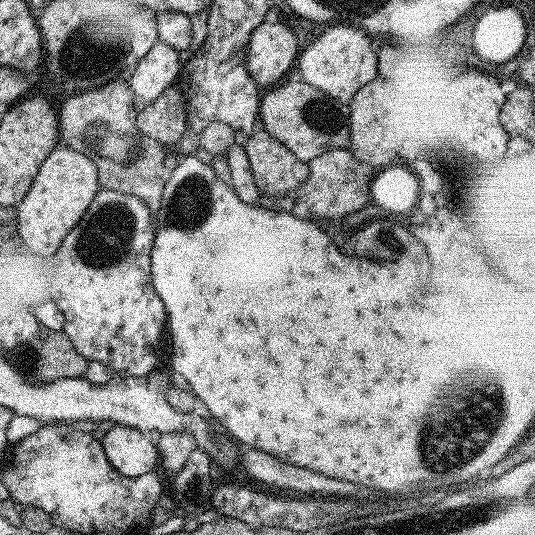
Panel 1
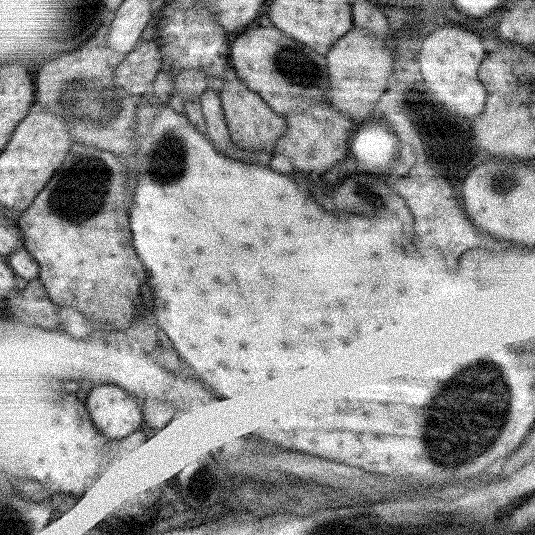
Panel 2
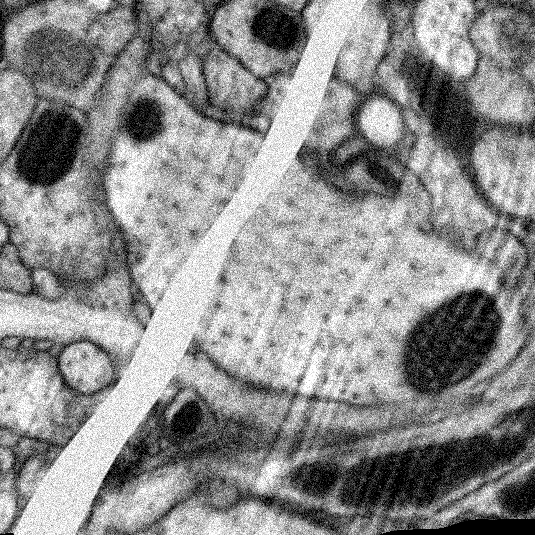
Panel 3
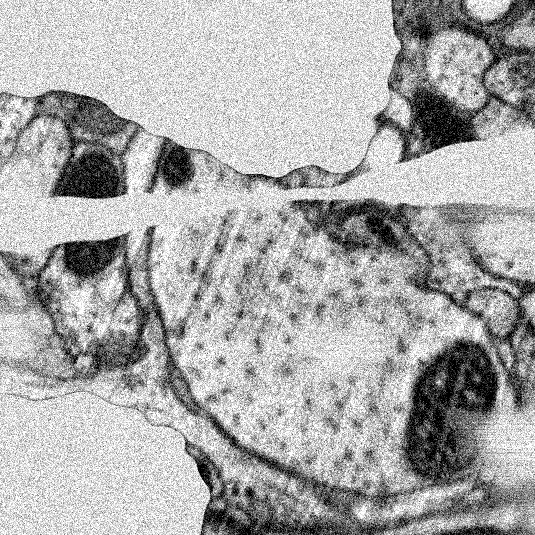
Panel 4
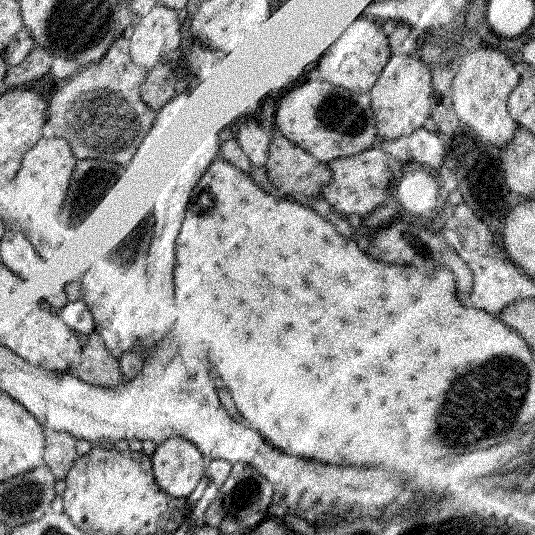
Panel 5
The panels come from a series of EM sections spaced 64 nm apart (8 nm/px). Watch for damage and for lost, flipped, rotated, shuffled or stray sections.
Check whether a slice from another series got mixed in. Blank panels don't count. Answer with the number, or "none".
none

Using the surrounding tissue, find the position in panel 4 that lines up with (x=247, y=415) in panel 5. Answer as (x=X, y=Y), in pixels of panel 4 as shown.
(x=201, y=405)

